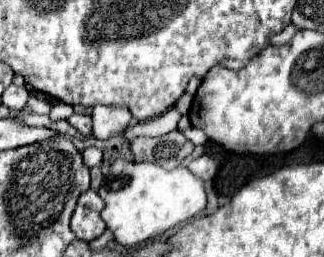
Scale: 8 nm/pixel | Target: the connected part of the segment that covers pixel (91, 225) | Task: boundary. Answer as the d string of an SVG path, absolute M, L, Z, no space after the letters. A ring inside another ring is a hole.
M88 189L80 195L74 215L72 215L72 231L82 241L92 241L100 237L106 229L104 221L100 219L100 211L104 209L104 201L94 189Z

